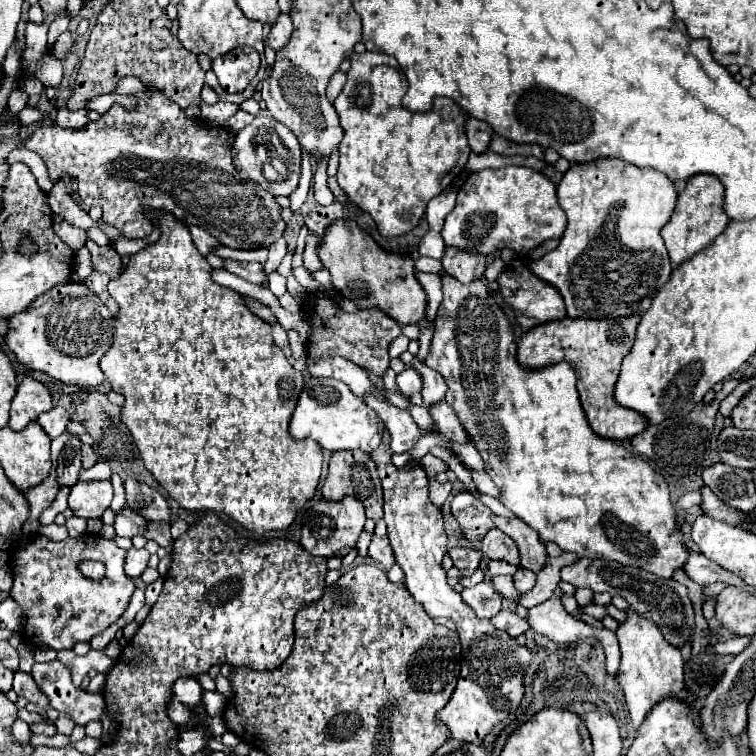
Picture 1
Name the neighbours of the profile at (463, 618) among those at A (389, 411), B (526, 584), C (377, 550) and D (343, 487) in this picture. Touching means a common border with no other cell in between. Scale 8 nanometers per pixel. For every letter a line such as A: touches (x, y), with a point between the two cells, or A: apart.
A: touches (389, 440)
B: apart
C: touches (391, 548)
D: touches (380, 483)

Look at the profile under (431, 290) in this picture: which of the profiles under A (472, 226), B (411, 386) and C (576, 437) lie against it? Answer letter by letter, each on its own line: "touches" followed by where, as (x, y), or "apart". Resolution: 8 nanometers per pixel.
A: apart
B: apart
C: touches (441, 297)

